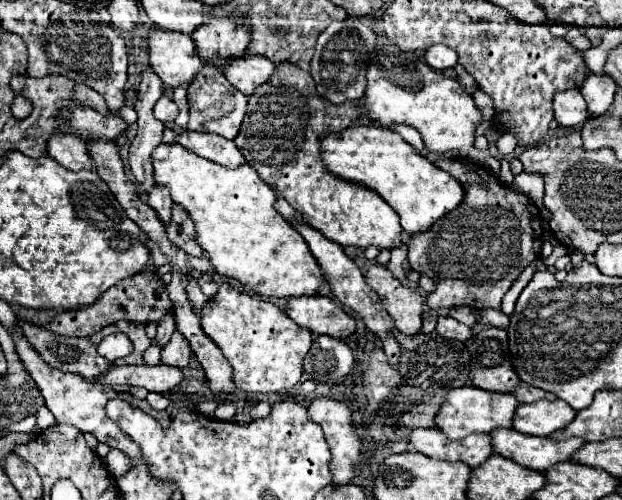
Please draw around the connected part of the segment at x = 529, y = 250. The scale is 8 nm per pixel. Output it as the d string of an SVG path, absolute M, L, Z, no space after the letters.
M439 158L435 160L435 164L461 182L461 186L465 188L465 200L453 212L437 220L429 230L411 236L407 254L409 264L415 272L429 276L435 284L445 284L445 280L453 280L453 306L469 306L473 310L483 310L483 308L501 310L501 300L505 292L513 286L523 268L527 268L533 260L541 256L543 240L541 240L541 226L537 226L537 222L541 224L539 208L527 196L503 184L485 166L479 166L471 160Z

